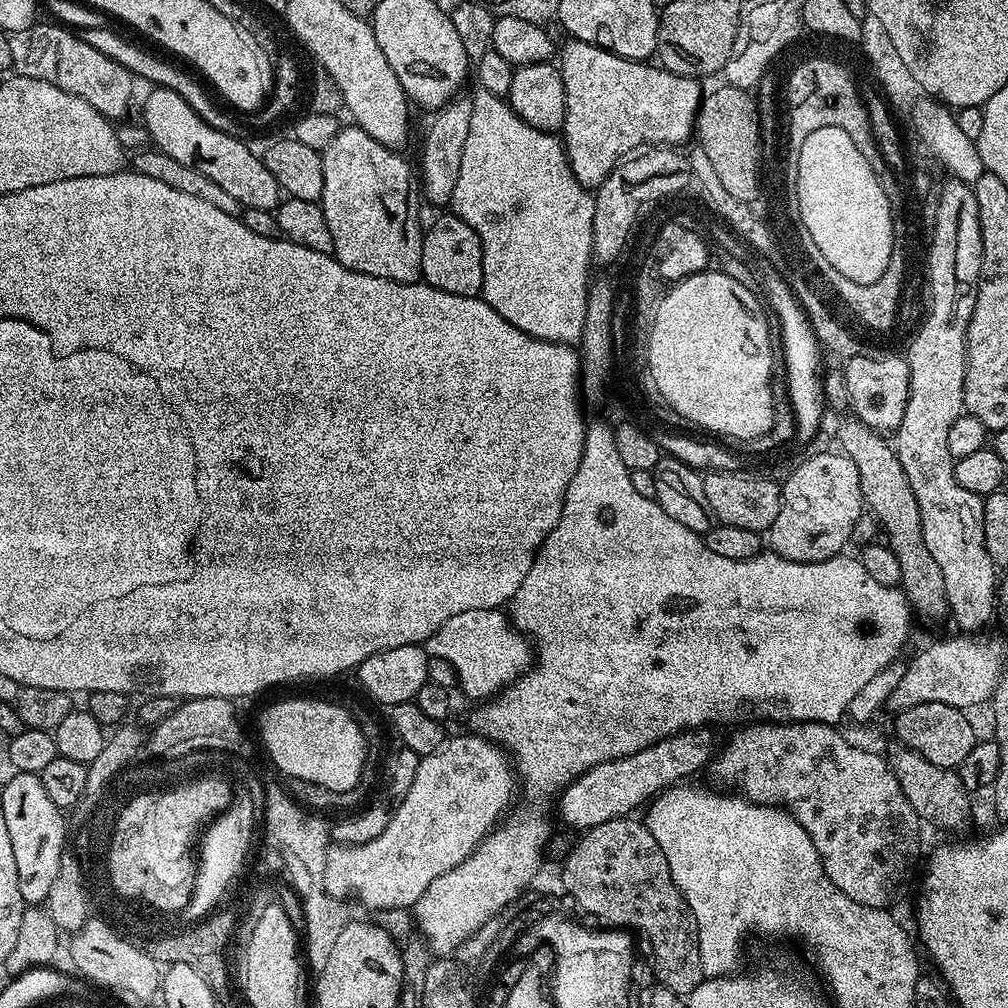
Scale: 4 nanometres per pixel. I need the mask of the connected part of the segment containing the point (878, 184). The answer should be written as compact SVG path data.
M826 126L822 130L814 130L814 134L810 134L805 138L798 157L795 192L802 197L806 230L814 237L814 243L820 244L822 258L826 258L826 262L830 262L830 266L834 266L834 270L838 270L838 274L847 277L852 276L854 282L868 282L878 274L878 270L882 270L882 261L884 260L884 196L879 195L883 190L884 186L881 177L874 170L870 170L870 162L866 162L866 158L862 158L862 150L858 150L858 146L854 146L854 138L850 138L850 134L846 134L846 130L835 128L834 126Z

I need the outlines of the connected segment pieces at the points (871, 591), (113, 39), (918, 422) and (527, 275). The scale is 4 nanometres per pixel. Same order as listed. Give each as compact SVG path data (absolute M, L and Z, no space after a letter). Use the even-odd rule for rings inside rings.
M596 420L587 425L584 430L584 453L582 454L582 462L578 462L578 470L574 474L574 478L570 482L570 486L566 490L566 498L562 506L562 514L558 518L558 522L548 532L548 536L542 542L542 546L538 550L538 554L534 558L534 562L530 566L530 574L526 574L526 578L522 578L522 586L518 586L518 590L512 595L510 601L510 619L512 625L519 632L529 637L534 645L534 663L529 667L523 676L519 676L508 687L503 688L500 693L491 702L481 703L472 712L472 728L471 731L475 735L483 736L485 740L491 740L492 743L500 745L505 752L508 753L513 765L514 771L518 777L519 787L525 796L530 800L548 800L559 797L566 785L574 782L586 770L590 770L594 766L598 766L602 762L614 762L618 758L626 758L630 754L638 754L638 750L646 750L646 746L654 746L663 740L669 740L672 736L677 736L680 732L690 732L697 728L706 728L709 726L717 726L723 720L744 720L748 722L771 722L774 724L805 724L806 722L818 722L819 724L839 725L840 719L845 719L851 699L858 690L866 682L870 682L870 678L874 678L874 674L878 674L883 668L892 663L901 655L900 651L904 648L904 643L908 640L908 631L914 623L913 611L908 605L908 600L899 587L883 585L874 582L866 572L866 567L860 563L859 559L848 557L848 554L839 556L831 556L829 560L823 560L817 564L810 562L794 562L782 558L777 552L771 550L762 550L754 558L746 558L742 562L734 562L734 558L718 558L718 554L714 554L714 550L710 550L710 546L704 544L704 538L701 533L694 530L686 530L686 526L682 526L680 522L674 522L674 518L670 518L670 514L666 514L662 510L662 506L654 499L645 498L643 494L638 494L638 490L634 490L634 482L632 481L632 473L629 472L626 462L622 462L622 457L618 454L618 442L613 425L610 423L603 424L602 421Z
M97 26L94 28L85 28L79 35L87 45L93 46L96 50L101 51L102 54L106 54L108 58L114 59L114 61L122 65L122 67L127 69L135 77L139 79L142 77L150 81L151 85L174 90L203 121L207 122L208 126L214 127L214 130L221 130L224 134L230 135L230 138L238 138L243 141L249 139L249 128L244 123L232 118L228 113L220 110L194 79L190 78L180 69L128 42L108 28L111 27Z
M951 178L945 181L945 184L938 189L938 195L944 200L950 200L948 204L952 204L954 208L948 210L958 210L956 214L952 214L958 216L958 220L952 220L950 224L944 222L942 228L937 220L934 222L933 230L942 232L938 234L942 238L940 244L932 250L932 282L937 302L933 305L931 320L928 320L927 327L924 327L919 340L914 343L915 358L908 362L910 394L906 402L906 414L902 414L902 426L898 426L894 434L894 447L898 462L902 464L902 470L905 471L914 498L917 499L921 514L922 537L925 538L931 556L942 568L950 620L957 624L956 628L961 633L980 634L984 632L983 628L987 626L992 616L994 618L998 612L998 569L993 564L990 554L986 554L986 542L982 534L983 499L978 494L970 494L970 490L966 490L959 484L958 478L954 478L952 469L954 461L946 438L950 434L950 426L954 426L954 421L959 416L965 415L964 387L968 361L966 334L974 310L976 289L980 282L984 243L978 222L978 198L975 187Z
M477 91L472 96L472 113L470 114L470 134L466 134L466 147L462 149L462 170L458 173L458 183L454 186L451 211L462 222L466 222L478 234L482 246L482 274L484 275L484 291L482 299L489 304L510 326L518 326L526 334L539 340L554 342L555 344L575 345L582 334L583 319L586 316L588 284L584 274L586 261L588 261L588 246L592 235L592 192L578 182L568 165L568 154L564 151L564 141L559 135L550 132L534 130L509 106L503 96L495 96L489 92Z

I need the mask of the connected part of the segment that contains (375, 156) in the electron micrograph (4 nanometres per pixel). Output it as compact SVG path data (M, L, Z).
M355 126L341 127L340 133L322 150L322 194L320 209L326 214L326 226L330 226L331 255L336 261L358 274L374 274L374 278L386 278L399 284L415 284L421 279L422 242L424 232L420 228L420 212L412 201L414 168L400 157L399 151L374 142L366 130Z

